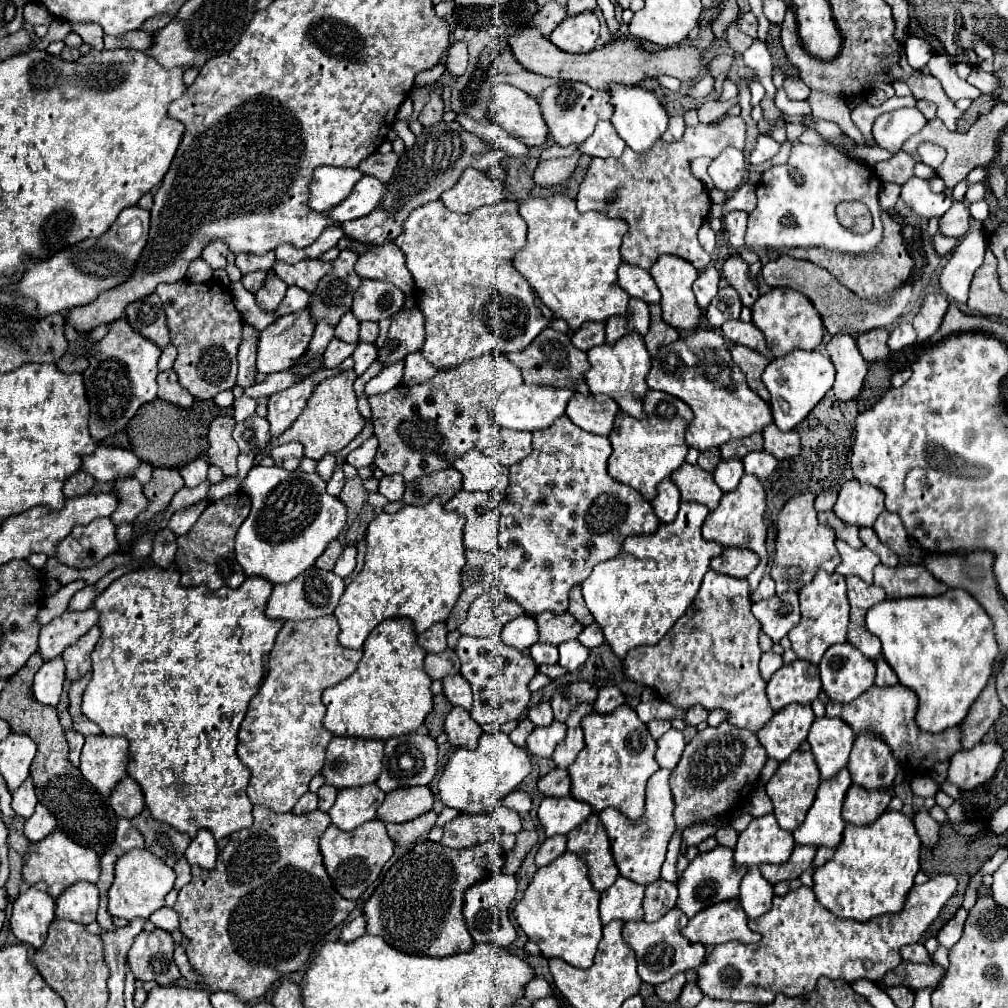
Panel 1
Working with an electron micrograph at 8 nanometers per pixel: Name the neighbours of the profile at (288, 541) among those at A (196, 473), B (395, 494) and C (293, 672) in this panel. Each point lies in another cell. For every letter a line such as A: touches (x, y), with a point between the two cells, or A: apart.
A: apart
B: apart
C: apart

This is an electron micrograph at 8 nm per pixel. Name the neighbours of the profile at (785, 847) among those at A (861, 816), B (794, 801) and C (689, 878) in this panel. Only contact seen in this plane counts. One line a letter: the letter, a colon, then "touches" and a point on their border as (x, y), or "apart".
A: apart
B: touches (780, 825)
C: touches (736, 862)

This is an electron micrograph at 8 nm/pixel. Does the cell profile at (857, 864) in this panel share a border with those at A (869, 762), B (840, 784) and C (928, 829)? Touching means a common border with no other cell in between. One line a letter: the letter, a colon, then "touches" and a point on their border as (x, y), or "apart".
A: apart
B: touches (842, 836)
C: touches (916, 831)

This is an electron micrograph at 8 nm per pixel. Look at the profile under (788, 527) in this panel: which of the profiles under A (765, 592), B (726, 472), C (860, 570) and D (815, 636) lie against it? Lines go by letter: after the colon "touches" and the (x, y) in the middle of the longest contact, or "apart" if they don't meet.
A: touches (773, 581)
B: apart
C: touches (838, 554)
D: touches (814, 576)

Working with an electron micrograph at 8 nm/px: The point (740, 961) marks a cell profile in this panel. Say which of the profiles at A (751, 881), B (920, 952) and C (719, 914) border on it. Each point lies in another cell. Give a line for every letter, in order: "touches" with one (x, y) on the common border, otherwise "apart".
A: touches (765, 912)
B: touches (904, 945)
C: touches (743, 942)

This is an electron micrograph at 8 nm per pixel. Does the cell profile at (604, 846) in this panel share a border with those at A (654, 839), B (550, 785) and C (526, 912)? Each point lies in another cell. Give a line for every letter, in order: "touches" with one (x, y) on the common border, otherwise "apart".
A: touches (610, 843)
B: apart
C: touches (587, 868)

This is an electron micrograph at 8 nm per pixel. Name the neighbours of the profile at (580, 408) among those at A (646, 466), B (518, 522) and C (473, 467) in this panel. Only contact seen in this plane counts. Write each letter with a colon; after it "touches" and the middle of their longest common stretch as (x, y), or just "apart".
A: touches (612, 426)
B: touches (582, 428)
C: apart

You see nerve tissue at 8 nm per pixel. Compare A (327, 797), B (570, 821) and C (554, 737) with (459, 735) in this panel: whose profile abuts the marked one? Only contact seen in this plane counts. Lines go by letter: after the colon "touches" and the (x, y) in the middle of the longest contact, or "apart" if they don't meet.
A: apart
B: apart
C: apart

